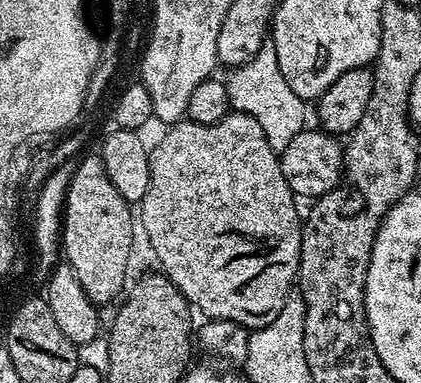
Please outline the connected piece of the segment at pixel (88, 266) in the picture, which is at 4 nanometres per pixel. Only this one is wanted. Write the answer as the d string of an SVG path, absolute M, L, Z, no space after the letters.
M100 157L85 158L76 163L70 186L66 190L63 229L60 241L63 243L64 261L79 276L79 284L83 284L83 292L94 304L109 302L117 293L120 295L126 289L125 273L129 270L129 257L133 254L133 226L135 230L135 214L131 211L130 203L111 184L107 176L107 168L103 168Z

